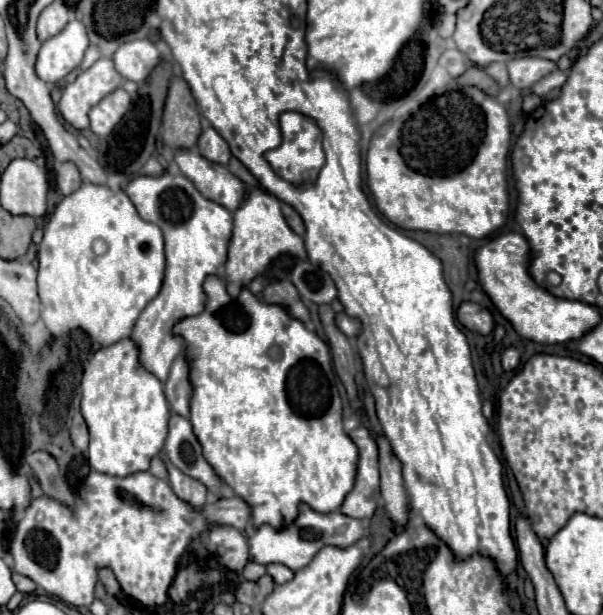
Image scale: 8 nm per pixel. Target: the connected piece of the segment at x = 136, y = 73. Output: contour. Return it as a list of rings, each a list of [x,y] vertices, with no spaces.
[[[134,39],[118,47],[112,59],[122,77],[130,81],[144,81],[160,61],[160,51],[148,39]]]

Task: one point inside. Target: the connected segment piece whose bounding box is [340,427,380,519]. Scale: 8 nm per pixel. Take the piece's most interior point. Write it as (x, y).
(360, 503)

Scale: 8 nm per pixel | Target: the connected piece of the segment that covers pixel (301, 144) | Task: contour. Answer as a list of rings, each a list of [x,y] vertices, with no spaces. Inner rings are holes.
[[[286,111],[280,115],[280,129],[282,129],[282,145],[278,149],[272,149],[266,153],[268,163],[282,179],[286,179],[294,185],[314,181],[320,167],[324,165],[324,161],[322,161],[322,153],[324,153],[322,151],[322,131],[314,123],[314,119],[294,113],[294,111]]]

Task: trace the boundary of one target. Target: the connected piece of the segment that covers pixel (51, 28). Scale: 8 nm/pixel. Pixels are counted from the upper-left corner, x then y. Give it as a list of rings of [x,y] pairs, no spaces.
[[[54,1],[38,17],[38,39],[40,41],[50,39],[52,35],[60,33],[68,21],[70,21],[70,13],[68,13],[68,7],[64,5],[64,1]]]

